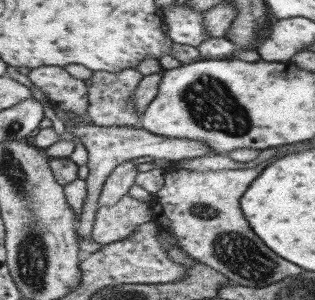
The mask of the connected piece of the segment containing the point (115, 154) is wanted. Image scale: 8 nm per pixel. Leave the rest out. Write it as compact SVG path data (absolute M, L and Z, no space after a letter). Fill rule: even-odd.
M85 116L74 117L74 124L65 124L65 131L72 133L74 138L72 142L82 143L87 151L87 168L88 174L86 182L86 199L82 205L82 214L76 218L75 233L80 234L82 238L92 240L90 230L92 230L93 218L97 211L97 199L102 189L102 184L106 176L120 163L136 159L136 157L152 157L154 161L172 161L176 162L181 159L196 159L196 157L204 157L204 155L214 154L214 150L208 148L208 144L204 140L188 140L186 138L167 138L154 135L145 129L137 126L99 126L88 122Z

